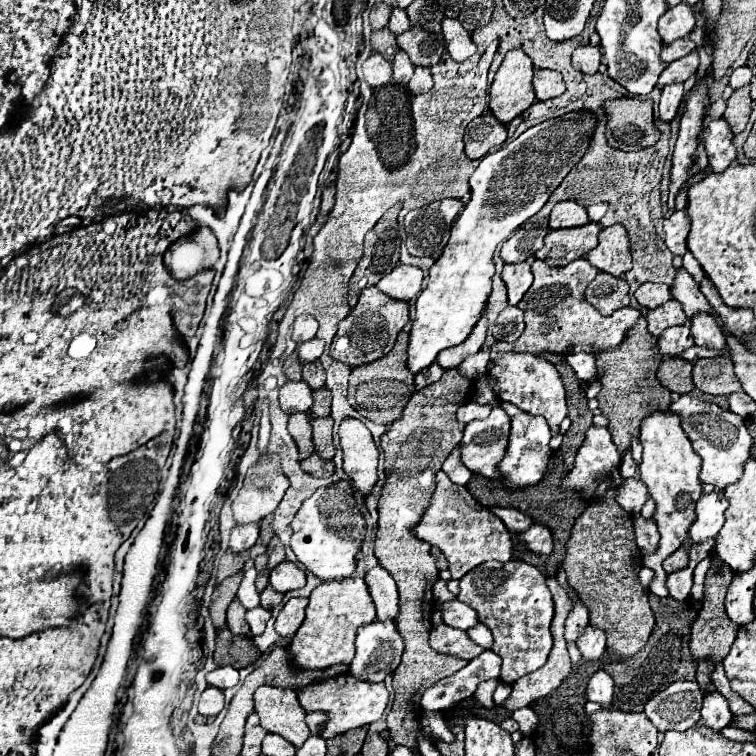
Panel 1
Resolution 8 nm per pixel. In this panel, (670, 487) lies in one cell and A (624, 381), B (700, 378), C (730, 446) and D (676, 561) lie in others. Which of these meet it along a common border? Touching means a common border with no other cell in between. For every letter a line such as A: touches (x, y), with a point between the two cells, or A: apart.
A: touches (647, 415)
B: apart
C: touches (690, 442)
D: touches (669, 555)

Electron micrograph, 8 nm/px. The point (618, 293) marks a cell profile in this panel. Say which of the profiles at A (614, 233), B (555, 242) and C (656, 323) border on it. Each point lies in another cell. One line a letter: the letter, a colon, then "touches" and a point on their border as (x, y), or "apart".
A: touches (610, 274)
B: apart
C: apart

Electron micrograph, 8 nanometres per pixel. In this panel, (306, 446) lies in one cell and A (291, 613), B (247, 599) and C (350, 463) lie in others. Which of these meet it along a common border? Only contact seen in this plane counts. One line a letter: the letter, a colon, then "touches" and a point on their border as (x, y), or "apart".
A: apart
B: apart
C: apart

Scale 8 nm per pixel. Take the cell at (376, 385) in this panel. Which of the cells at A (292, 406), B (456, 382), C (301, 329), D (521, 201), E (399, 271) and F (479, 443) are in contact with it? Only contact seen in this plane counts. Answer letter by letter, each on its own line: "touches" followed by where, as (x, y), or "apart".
A: apart
B: touches (396, 420)
C: apart
D: touches (407, 357)
E: apart
F: apart

